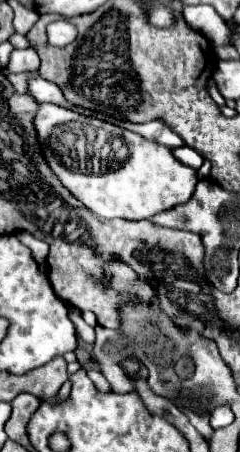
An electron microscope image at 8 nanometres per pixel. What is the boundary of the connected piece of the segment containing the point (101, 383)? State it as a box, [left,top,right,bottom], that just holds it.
[87,370,111,392]

